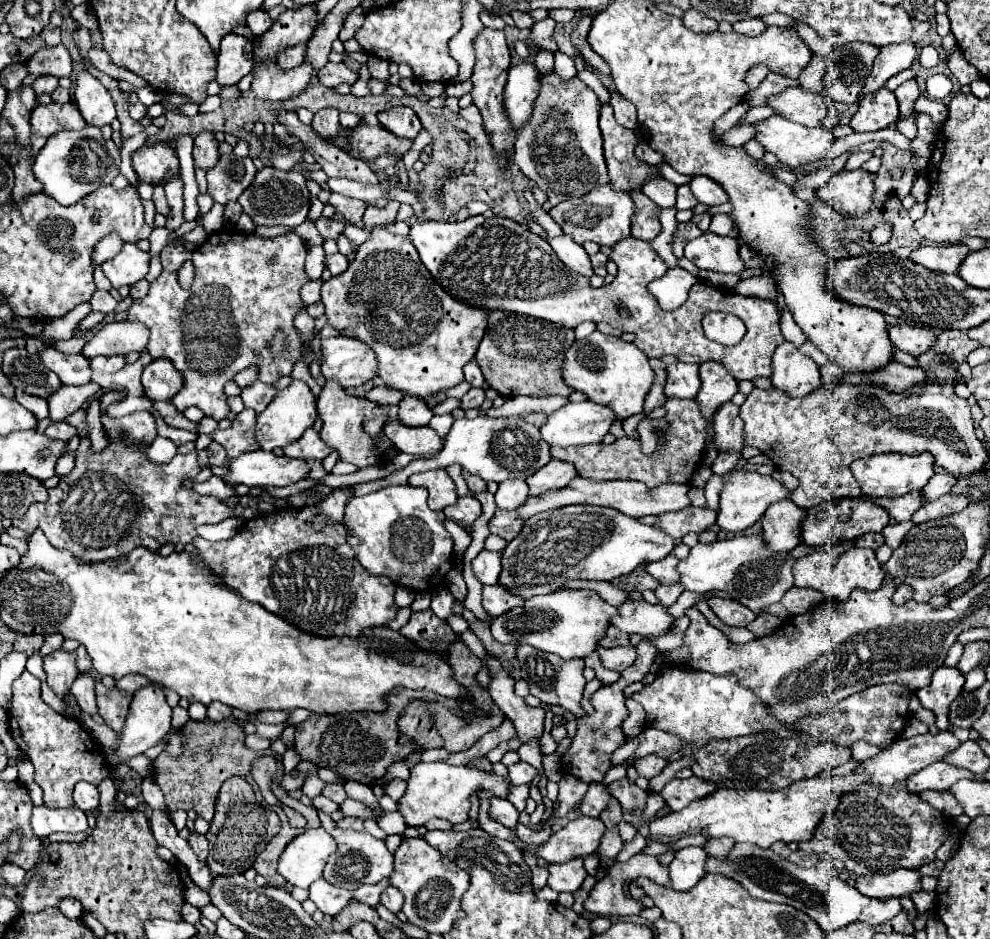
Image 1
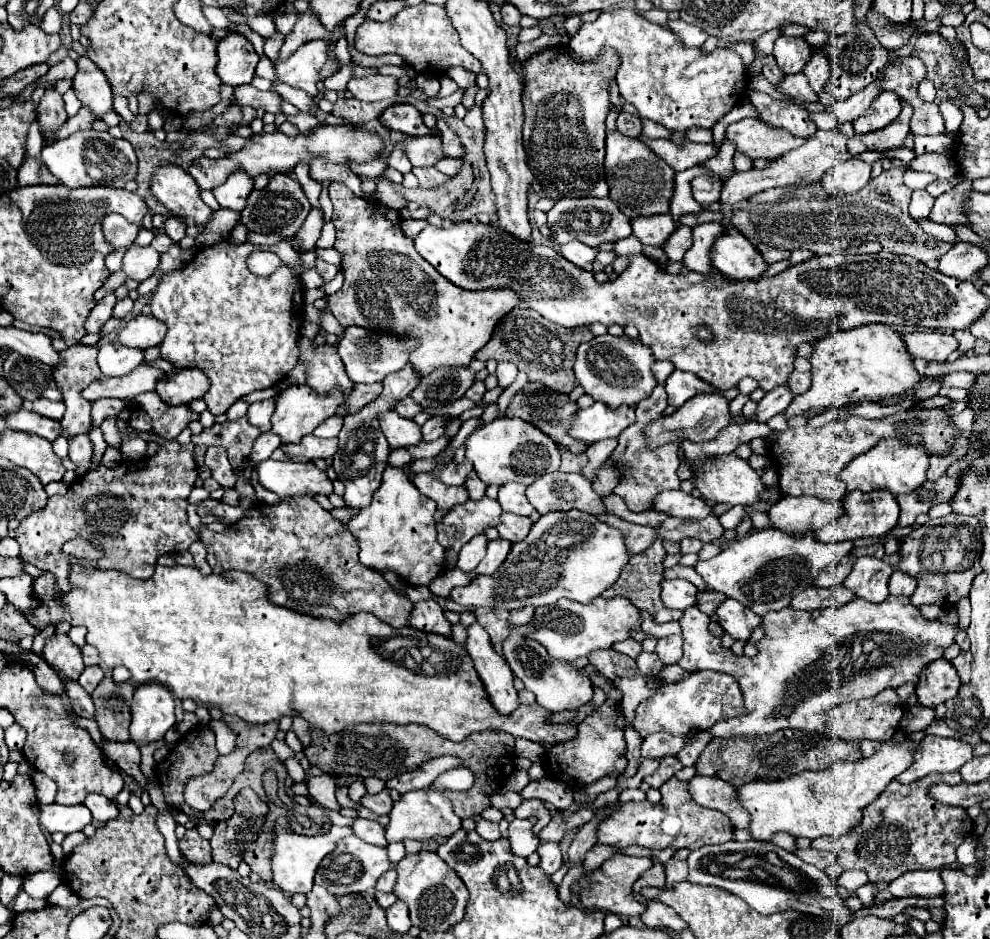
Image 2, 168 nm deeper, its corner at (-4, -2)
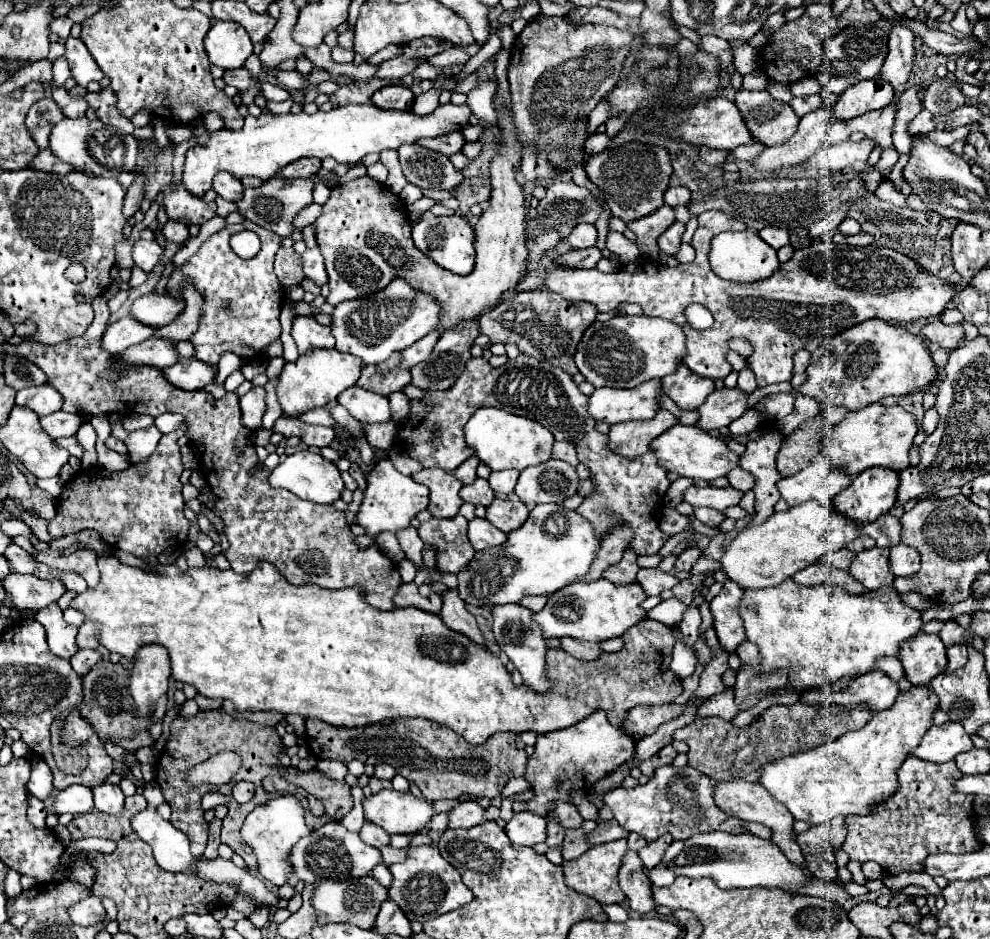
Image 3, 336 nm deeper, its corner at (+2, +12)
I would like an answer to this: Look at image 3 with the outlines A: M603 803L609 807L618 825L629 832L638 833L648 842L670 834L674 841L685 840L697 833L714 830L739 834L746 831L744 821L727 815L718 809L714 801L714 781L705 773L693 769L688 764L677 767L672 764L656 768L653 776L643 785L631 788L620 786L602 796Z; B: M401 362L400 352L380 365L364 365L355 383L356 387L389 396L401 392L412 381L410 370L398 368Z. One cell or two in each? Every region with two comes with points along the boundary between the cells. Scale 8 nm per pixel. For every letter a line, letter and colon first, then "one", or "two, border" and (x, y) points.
A: one
B: one

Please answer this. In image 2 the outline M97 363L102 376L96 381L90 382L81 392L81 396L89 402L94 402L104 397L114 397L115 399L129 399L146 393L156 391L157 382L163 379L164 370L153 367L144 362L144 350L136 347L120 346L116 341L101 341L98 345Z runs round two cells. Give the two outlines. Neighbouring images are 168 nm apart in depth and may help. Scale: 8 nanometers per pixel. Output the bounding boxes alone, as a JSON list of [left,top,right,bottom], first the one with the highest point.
[[97,341,144,377],[81,362,164,402]]

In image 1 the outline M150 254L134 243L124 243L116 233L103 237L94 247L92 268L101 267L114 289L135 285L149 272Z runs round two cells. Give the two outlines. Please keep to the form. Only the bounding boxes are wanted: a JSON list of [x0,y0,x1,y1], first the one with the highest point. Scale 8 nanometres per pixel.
[[91,233,124,268],[100,243,152,290]]

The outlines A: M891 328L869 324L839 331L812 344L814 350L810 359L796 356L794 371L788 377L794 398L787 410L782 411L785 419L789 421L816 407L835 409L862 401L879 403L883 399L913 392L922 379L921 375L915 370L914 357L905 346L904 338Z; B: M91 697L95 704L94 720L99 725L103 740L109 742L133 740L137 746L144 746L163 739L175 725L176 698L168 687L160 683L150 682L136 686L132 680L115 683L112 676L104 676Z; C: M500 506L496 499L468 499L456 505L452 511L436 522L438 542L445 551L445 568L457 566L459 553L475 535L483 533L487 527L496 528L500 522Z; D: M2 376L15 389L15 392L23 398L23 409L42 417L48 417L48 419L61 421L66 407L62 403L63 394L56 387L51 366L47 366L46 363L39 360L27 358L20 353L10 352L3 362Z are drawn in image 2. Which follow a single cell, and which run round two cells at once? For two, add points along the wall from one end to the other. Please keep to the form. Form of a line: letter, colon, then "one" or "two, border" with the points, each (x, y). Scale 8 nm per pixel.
A: two, border (810, 359), (810, 386), (794, 396)
B: two, border (136, 686), (129, 704), (129, 735), (132, 739)
C: one
D: two, border (23, 400), (34, 400), (44, 397), (61, 401)

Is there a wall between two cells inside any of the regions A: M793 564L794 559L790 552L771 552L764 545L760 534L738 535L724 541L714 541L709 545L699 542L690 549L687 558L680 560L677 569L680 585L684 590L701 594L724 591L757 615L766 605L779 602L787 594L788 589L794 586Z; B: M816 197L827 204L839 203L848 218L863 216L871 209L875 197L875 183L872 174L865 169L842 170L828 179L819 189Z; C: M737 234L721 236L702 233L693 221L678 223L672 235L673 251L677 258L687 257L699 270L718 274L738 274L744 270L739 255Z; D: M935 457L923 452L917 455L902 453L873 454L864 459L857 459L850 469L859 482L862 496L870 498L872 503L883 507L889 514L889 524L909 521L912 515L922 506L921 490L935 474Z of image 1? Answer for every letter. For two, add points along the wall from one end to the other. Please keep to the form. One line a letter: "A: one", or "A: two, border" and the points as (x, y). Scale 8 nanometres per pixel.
A: one
B: one
C: two, border (702, 233), (692, 238), (684, 246), (684, 254)
D: two, border (919, 492), (911, 491), (901, 496), (870, 498)

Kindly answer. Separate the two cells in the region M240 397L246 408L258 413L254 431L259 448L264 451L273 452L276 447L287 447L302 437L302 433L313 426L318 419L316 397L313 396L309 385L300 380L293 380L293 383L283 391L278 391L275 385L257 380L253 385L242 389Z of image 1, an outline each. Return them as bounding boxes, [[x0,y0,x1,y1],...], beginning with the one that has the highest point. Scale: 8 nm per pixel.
[[240,380,278,413],[254,380,318,452]]

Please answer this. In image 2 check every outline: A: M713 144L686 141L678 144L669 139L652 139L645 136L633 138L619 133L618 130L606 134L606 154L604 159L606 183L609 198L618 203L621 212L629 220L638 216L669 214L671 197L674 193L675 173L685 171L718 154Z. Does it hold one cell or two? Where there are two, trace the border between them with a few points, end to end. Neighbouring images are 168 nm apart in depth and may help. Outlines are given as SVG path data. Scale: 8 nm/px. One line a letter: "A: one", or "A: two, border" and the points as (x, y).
A: two, border (637, 139), (644, 142), (675, 172)

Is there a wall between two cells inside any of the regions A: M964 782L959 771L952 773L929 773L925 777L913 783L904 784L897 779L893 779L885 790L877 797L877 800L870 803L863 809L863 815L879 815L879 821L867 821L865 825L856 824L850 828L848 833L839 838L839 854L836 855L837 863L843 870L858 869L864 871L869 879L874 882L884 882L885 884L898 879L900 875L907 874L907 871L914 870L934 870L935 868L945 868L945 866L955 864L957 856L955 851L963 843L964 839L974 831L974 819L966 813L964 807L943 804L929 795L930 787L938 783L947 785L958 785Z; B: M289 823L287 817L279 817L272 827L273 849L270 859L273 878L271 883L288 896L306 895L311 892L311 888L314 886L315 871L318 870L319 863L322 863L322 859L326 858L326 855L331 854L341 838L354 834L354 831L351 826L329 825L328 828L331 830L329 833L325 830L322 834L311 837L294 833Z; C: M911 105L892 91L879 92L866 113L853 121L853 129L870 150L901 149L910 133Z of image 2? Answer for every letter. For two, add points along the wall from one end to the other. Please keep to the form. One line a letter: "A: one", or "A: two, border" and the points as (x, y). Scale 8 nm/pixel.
A: one
B: one
C: two, border (902, 101), (897, 118), (877, 130), (865, 132), (860, 136)

